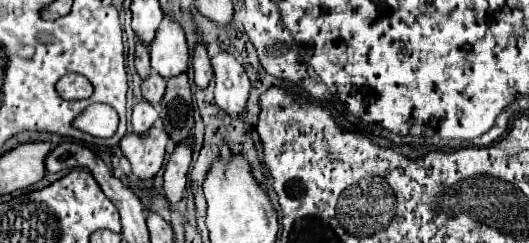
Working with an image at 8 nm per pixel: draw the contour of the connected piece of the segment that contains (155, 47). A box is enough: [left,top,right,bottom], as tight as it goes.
[150,16,188,80]

